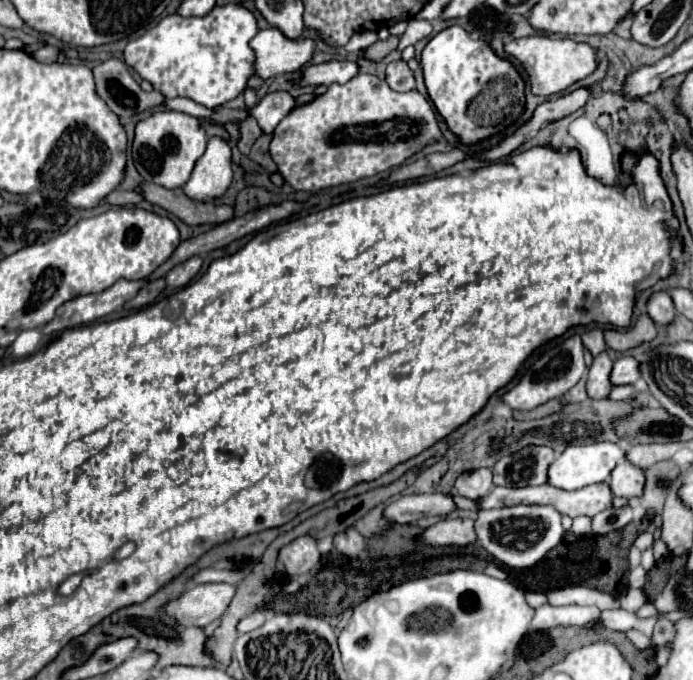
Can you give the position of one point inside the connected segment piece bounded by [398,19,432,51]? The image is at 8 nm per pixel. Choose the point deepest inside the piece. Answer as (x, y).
(416, 30)

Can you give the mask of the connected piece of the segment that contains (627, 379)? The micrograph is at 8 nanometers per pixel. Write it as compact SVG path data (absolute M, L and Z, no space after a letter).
M620 357L614 361L614 367L610 371L610 383L612 385L632 385L638 377L638 361L634 357Z

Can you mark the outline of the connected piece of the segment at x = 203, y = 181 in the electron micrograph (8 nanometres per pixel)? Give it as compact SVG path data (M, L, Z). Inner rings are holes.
M210 137L204 155L184 185L184 193L194 201L212 201L226 193L232 181L230 145L222 137Z

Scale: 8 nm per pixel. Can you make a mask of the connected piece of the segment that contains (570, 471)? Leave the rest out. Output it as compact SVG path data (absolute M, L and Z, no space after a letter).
M610 441L592 445L570 445L550 465L550 485L558 489L582 489L610 479L612 469L626 457L626 451Z

